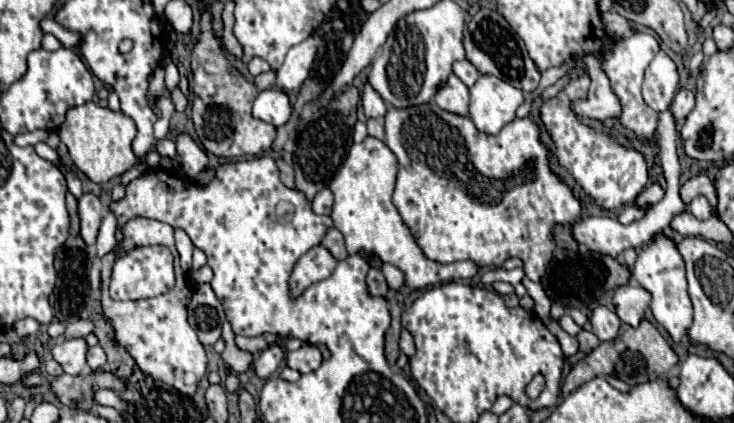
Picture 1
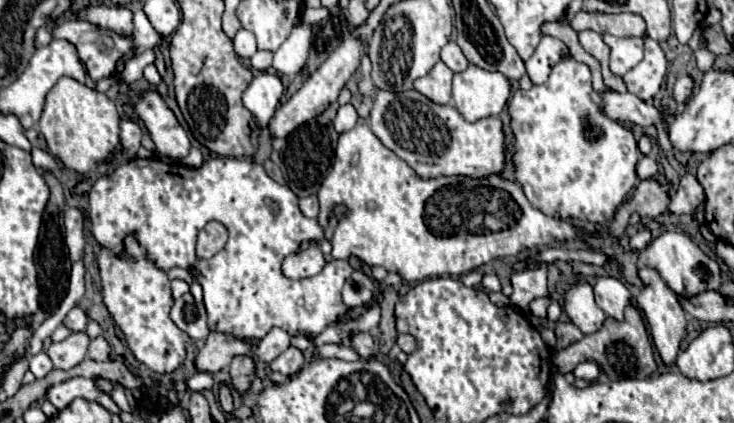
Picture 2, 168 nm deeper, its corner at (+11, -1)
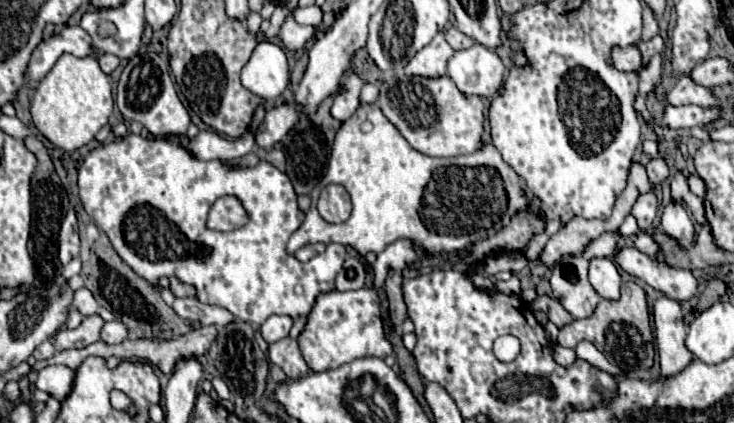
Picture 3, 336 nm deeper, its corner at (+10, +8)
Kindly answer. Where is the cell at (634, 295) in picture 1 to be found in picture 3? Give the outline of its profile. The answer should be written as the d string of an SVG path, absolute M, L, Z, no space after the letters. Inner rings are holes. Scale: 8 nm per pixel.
M590 259L590 283L596 289L596 293L604 299L618 299L620 295L620 273L612 259Z

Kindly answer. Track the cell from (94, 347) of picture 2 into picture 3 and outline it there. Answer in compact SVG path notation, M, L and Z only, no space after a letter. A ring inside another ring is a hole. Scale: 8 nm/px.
M110 321L110 323L104 323L100 339L108 345L114 345L114 343L122 343L126 339L126 333L128 331L120 321Z

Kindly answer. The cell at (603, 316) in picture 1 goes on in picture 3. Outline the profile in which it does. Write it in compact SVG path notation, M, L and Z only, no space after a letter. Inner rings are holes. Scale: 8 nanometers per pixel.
M566 255L552 269L550 285L554 297L574 319L590 317L600 303L600 295L588 281L588 265L590 261L584 257Z

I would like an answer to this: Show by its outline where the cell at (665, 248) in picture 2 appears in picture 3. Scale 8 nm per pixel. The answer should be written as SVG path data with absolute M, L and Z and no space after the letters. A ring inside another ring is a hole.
M676 201L666 205L666 209L662 213L660 229L668 237L672 237L680 249L690 249L694 245L694 223L692 223L686 207L682 207Z

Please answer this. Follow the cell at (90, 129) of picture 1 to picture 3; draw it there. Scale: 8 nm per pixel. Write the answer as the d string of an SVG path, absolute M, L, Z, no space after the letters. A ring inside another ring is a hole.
M68 53L62 55L32 97L32 119L38 131L64 151L76 151L88 145L108 123L112 111L114 99L110 77L102 73L98 61L92 57L78 59Z

